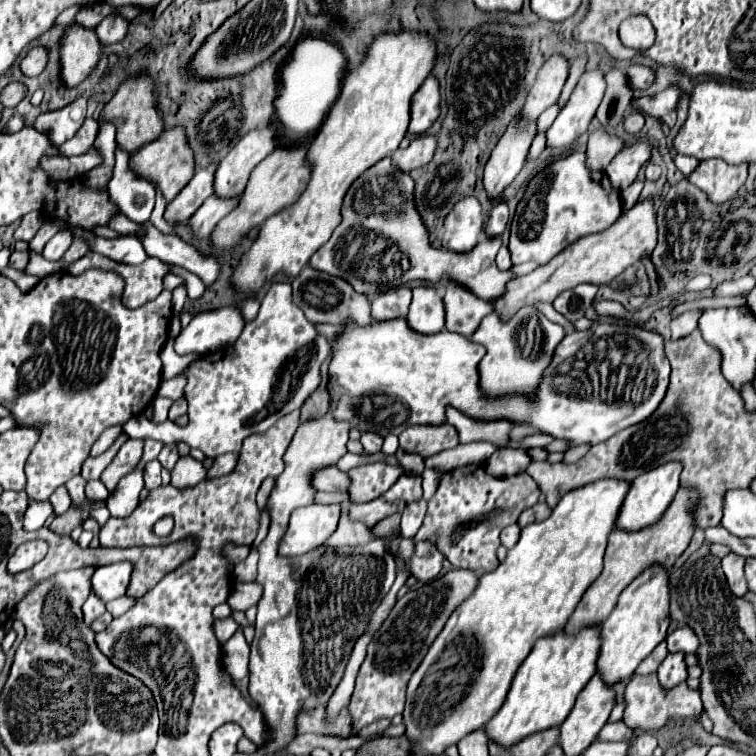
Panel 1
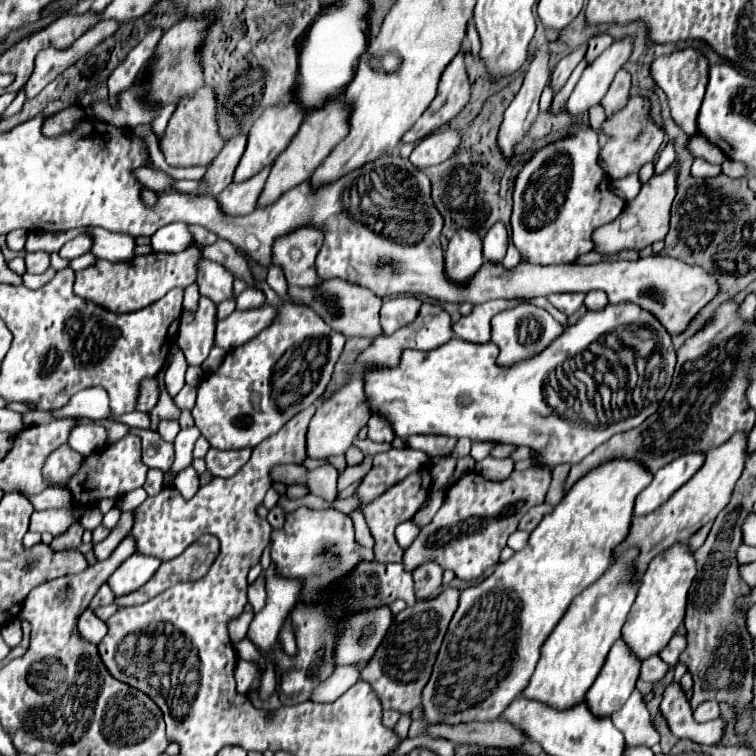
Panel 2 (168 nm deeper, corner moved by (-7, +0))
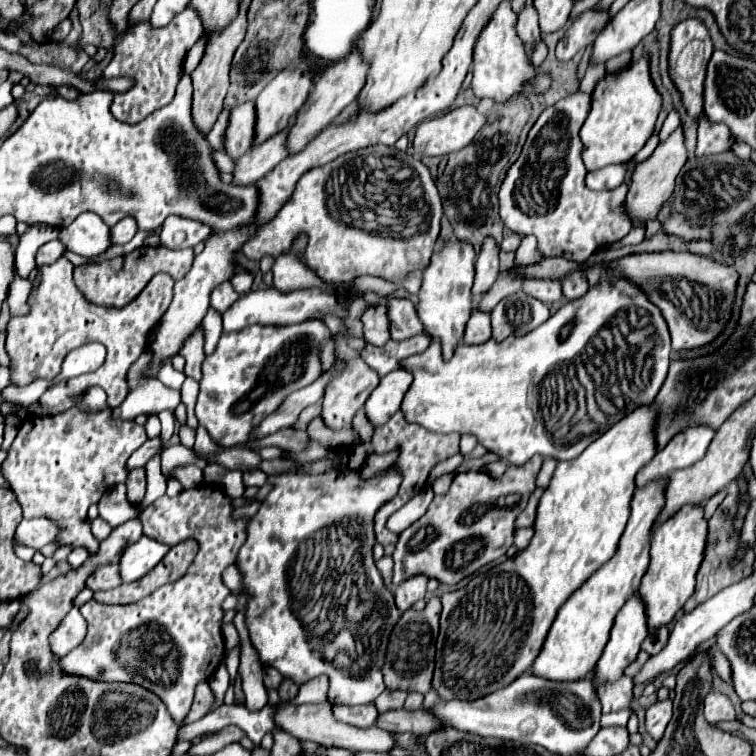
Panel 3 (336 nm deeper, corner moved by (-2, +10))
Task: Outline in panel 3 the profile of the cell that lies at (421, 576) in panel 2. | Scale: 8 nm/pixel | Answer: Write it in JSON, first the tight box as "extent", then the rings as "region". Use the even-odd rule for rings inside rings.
{"extent":[393,577,427,613],"region":[[[411,577],[411,581],[403,581],[403,585],[399,585],[399,589],[393,591],[399,611],[405,613],[417,601],[425,599],[425,591],[427,591],[427,577]]]}

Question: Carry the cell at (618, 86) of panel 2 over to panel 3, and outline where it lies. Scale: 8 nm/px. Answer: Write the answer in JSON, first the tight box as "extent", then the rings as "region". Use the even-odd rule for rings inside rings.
{"extent":[605,51,631,73],"region":[[[623,51],[623,53],[619,53],[617,57],[609,59],[605,65],[607,65],[607,71],[609,71],[609,73],[613,73],[613,71],[619,71],[619,69],[627,67],[627,63],[629,63],[629,61],[631,61],[631,51]]]}

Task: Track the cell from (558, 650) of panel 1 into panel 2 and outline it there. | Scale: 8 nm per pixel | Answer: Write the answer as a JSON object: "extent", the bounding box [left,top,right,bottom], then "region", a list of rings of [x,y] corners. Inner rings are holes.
{"extent":[522,551,638,711],"region":[[[626,551],[610,569],[596,581],[584,595],[578,595],[558,627],[550,633],[546,643],[542,645],[542,655],[536,665],[534,675],[530,677],[528,687],[522,691],[524,699],[538,701],[556,711],[568,711],[570,707],[582,703],[586,691],[598,677],[608,651],[614,641],[620,639],[620,629],[626,621],[626,615],[634,603],[638,581],[632,575],[632,563],[638,551]]]}

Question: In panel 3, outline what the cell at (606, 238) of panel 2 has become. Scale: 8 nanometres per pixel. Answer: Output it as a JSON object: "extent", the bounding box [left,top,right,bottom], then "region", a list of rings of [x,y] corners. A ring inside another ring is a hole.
{"extent":[627,125,687,221],"region":[[[679,125],[665,141],[661,141],[657,145],[657,149],[653,151],[653,155],[639,163],[631,185],[629,185],[629,193],[627,193],[627,213],[631,215],[631,219],[639,219],[639,221],[647,221],[657,217],[659,207],[671,197],[673,193],[673,185],[675,185],[675,177],[681,171],[681,167],[687,161],[687,149],[685,149],[685,137],[683,137],[683,125]]]}

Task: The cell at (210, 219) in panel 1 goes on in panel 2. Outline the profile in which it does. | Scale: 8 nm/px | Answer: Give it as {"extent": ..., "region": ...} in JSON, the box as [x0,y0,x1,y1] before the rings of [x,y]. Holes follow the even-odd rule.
{"extent":[218,169,270,215],"region":[[[270,169],[260,171],[258,175],[254,175],[252,179],[244,181],[244,183],[230,183],[218,197],[218,205],[220,211],[224,211],[224,215],[248,215],[256,209],[256,199],[266,183]]]}

